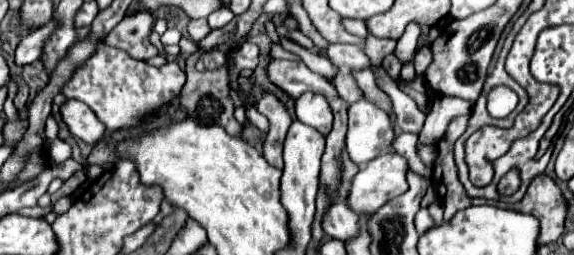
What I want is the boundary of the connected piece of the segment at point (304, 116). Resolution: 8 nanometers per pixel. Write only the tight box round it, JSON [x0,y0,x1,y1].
[295,93,333,137]

